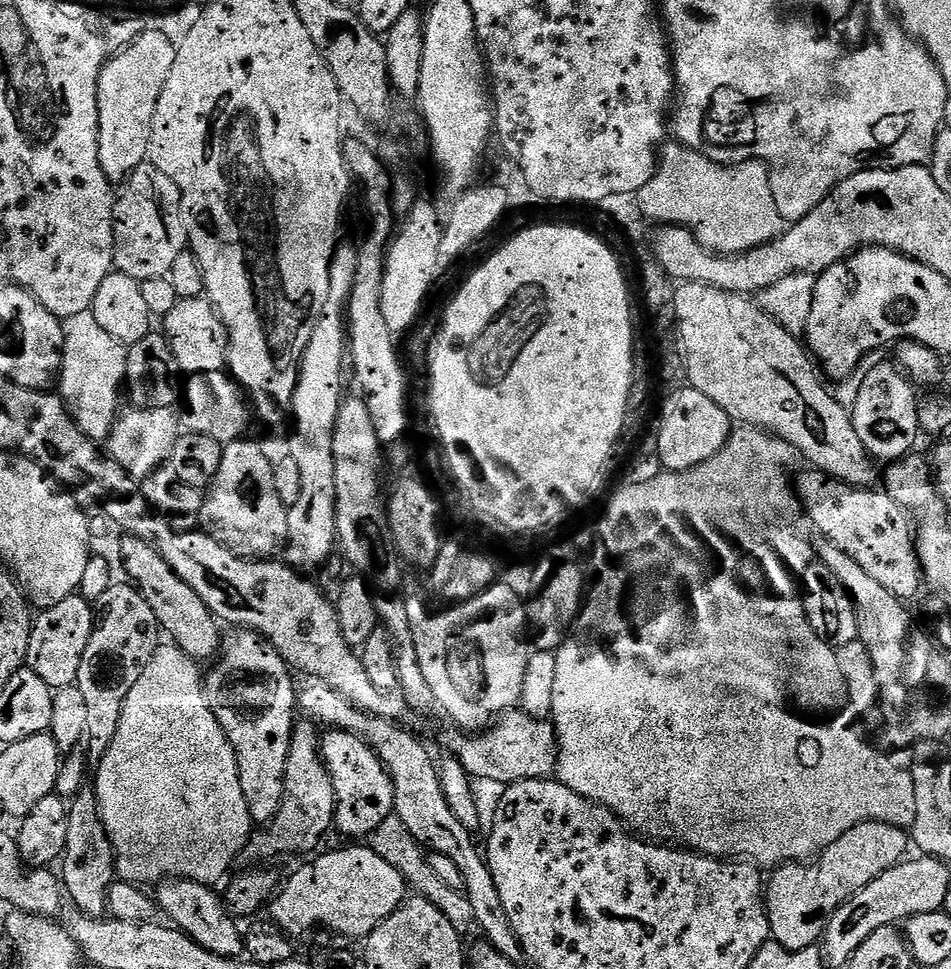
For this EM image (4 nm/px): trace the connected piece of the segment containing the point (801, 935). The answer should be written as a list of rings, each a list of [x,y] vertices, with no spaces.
[[[868,820],[854,826],[854,830],[846,830],[838,842],[825,848],[811,862],[779,865],[766,880],[768,931],[771,939],[791,952],[819,945],[824,935],[826,918],[831,916],[832,911],[858,894],[858,890],[870,886],[874,878],[886,874],[886,870],[901,863],[909,855],[908,848],[910,836],[905,829]]]

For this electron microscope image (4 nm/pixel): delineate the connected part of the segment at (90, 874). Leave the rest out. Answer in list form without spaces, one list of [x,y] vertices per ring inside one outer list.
[[[90,786],[83,787],[67,807],[69,825],[62,863],[58,868],[62,887],[67,899],[76,903],[76,910],[81,915],[103,919],[107,915],[109,890],[116,878],[115,849],[101,821],[95,789]]]

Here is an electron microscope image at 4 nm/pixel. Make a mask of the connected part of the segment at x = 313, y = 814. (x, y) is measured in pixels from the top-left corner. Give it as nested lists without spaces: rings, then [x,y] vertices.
[[[300,722],[292,730],[292,741],[290,742],[290,754],[286,758],[286,778],[284,779],[284,797],[278,814],[272,819],[271,824],[263,830],[257,831],[249,840],[248,845],[240,851],[239,863],[244,866],[260,866],[263,860],[276,860],[279,856],[304,856],[307,852],[315,853],[324,835],[333,831],[336,823],[336,791],[332,775],[328,767],[324,765],[324,758],[320,754],[321,733],[317,725],[312,722]]]

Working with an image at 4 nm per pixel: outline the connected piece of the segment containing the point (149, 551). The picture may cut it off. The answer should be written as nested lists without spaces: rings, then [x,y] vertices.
[[[125,535],[123,539],[120,560],[124,563],[125,574],[129,576],[125,577],[154,610],[161,633],[168,635],[169,632],[176,647],[182,649],[190,659],[197,662],[211,661],[222,648],[221,625],[215,614],[209,610],[206,602],[202,602],[202,598],[198,598],[198,594],[194,594],[194,590],[190,590],[190,586],[186,586],[186,582],[182,582],[182,578],[178,578],[178,574],[174,574],[174,570],[170,570],[170,566],[166,566],[166,558],[162,558],[154,546],[142,542],[142,538],[137,536]]]

